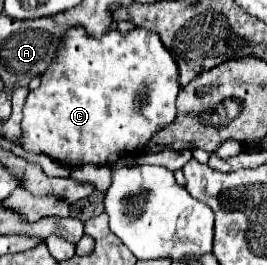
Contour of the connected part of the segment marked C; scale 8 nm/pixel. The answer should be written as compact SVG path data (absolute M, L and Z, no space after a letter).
M69 27L61 41L59 41L59 47L55 51L55 59L53 63L47 67L47 71L41 75L41 85L33 91L29 91L27 95L27 101L25 101L25 107L23 107L23 119L21 119L21 137L19 137L19 147L29 151L29 153L39 153L39 155L47 155L51 157L53 161L65 165L65 167L81 167L81 165L87 165L87 163L97 163L97 165L113 165L117 159L121 157L127 157L125 153L141 153L149 139L161 131L163 127L171 125L177 117L177 109L175 109L175 99L181 91L181 85L179 85L179 67L173 59L173 55L169 53L169 49L163 45L163 41L159 39L157 33L153 31L145 31L145 29L131 29L127 33L121 33L119 29L109 29L107 33L103 33L101 37L93 37L89 35L83 27Z

